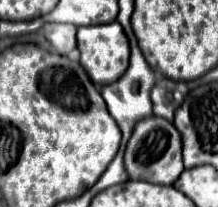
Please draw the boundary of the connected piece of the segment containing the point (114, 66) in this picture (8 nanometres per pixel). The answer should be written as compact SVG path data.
M118 21L106 25L94 25L90 29L78 29L80 63L98 85L116 81L128 67L130 47Z

